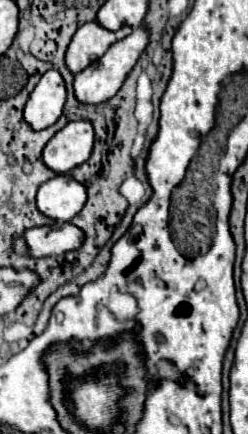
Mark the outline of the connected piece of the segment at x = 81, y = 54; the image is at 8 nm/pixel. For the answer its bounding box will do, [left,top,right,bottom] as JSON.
[65,21,133,73]

